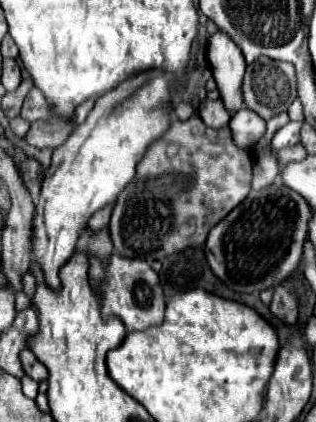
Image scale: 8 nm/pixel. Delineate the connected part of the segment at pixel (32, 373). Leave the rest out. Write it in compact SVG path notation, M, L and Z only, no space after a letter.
M24 349L22 355L20 355L20 359L22 359L22 367L24 367L24 371L26 371L26 375L30 379L34 379L38 383L48 379L48 371L44 369L44 365L36 359L36 355L30 349Z

